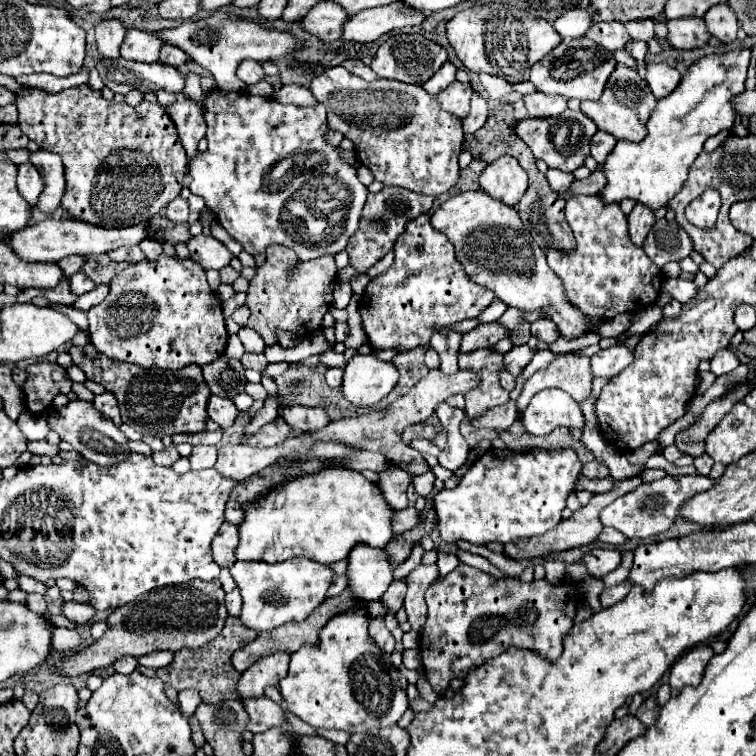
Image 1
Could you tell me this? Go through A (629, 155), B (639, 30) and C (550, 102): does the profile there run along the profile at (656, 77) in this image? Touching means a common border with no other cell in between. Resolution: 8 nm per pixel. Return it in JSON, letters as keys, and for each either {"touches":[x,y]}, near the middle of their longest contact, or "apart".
{"A":{"touches":[672,91]},"B":"apart","C":"apart"}

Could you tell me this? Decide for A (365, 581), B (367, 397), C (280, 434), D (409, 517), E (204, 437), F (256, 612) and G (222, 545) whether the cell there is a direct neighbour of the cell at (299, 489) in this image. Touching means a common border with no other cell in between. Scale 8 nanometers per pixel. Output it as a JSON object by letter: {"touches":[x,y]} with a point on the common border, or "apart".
{"A":{"touches":[365,543]},"B":"apart","C":"apart","D":{"touches":[390,523]},"E":"apart","F":{"touches":[285,559]},"G":{"touches":[237,544]}}

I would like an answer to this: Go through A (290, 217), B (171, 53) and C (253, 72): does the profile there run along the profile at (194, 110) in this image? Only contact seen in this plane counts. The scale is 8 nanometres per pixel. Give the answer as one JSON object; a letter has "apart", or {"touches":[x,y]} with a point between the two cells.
{"A":{"touches":[204,118]},"B":"apart","C":"apart"}

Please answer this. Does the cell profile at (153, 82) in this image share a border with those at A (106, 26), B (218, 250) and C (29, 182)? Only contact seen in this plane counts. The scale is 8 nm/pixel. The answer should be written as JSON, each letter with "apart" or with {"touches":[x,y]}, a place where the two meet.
{"A":{"touches":[110,58]},"B":"apart","C":"apart"}

